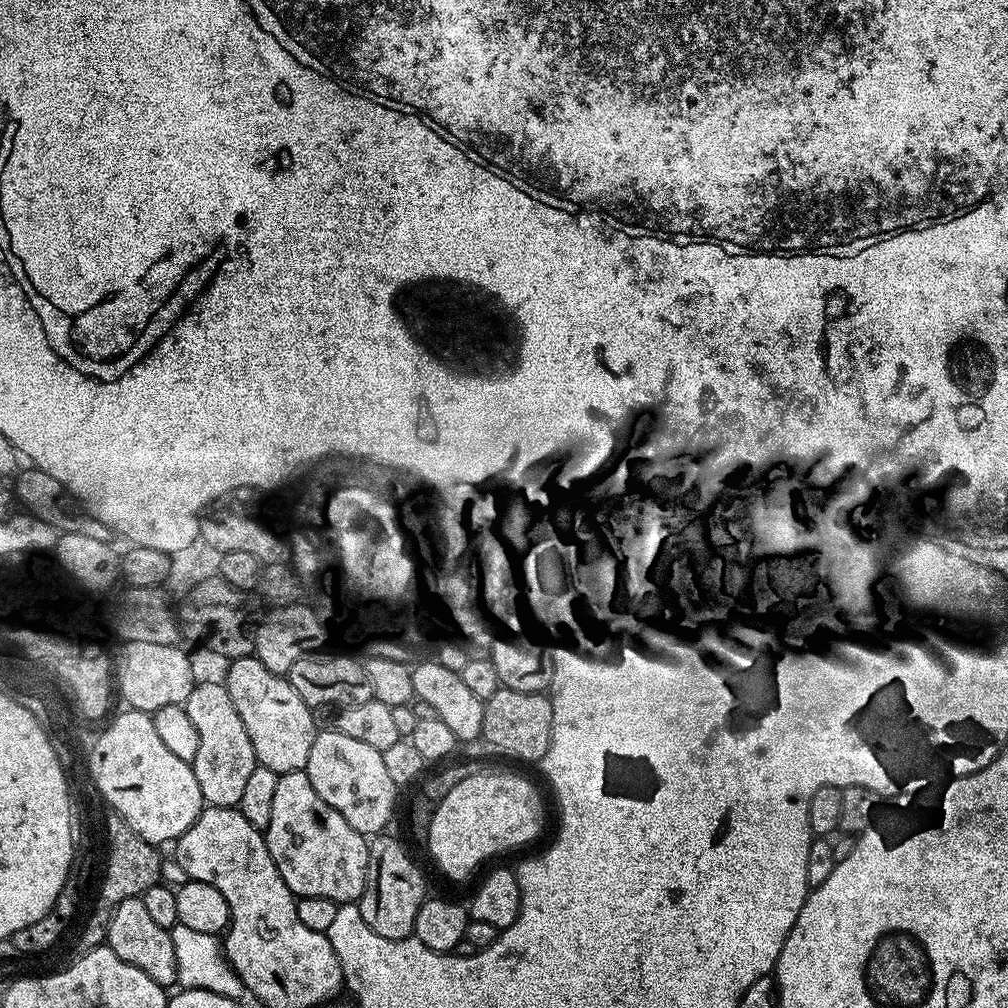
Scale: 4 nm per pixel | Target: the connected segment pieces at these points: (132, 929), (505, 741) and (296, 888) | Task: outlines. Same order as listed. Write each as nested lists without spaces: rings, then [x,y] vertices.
[[[135,896],[126,898],[126,902],[118,902],[118,906],[108,919],[106,947],[114,954],[118,954],[122,962],[130,962],[130,966],[138,966],[142,974],[149,976],[161,988],[168,990],[171,989],[171,984],[177,983],[178,962],[174,958],[172,933],[169,929],[158,926],[158,922],[154,922],[154,917],[146,911],[146,902],[143,898]]]
[[[501,686],[484,701],[484,717],[480,735],[496,752],[512,760],[539,762],[550,746],[552,702],[544,692],[519,692]]]
[[[307,771],[279,773],[266,839],[270,858],[293,896],[330,898],[339,905],[359,901],[368,869],[369,841],[334,806],[318,798]]]

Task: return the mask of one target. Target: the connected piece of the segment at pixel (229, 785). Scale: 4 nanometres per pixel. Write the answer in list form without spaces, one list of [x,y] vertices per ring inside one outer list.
[[[196,684],[190,690],[190,698],[186,698],[182,712],[196,727],[196,757],[191,757],[190,763],[205,805],[236,808],[257,763],[254,746],[250,746],[250,734],[246,734],[246,726],[242,726],[242,718],[238,718],[238,710],[234,710],[230,694],[223,685]]]

